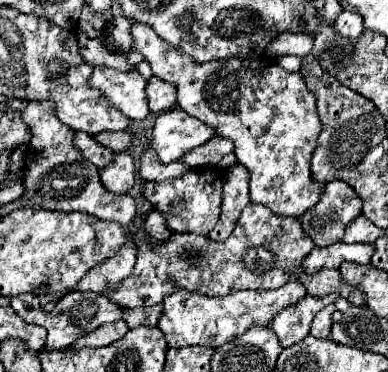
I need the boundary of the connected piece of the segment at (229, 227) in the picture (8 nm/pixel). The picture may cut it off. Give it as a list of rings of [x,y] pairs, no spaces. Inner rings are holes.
[[[234,164],[226,170],[224,190],[222,190],[222,196],[224,196],[222,214],[214,230],[208,234],[212,240],[226,240],[232,234],[240,218],[240,212],[244,210],[244,206],[250,204],[248,182],[250,182],[250,174],[248,170],[244,170],[242,164]]]

